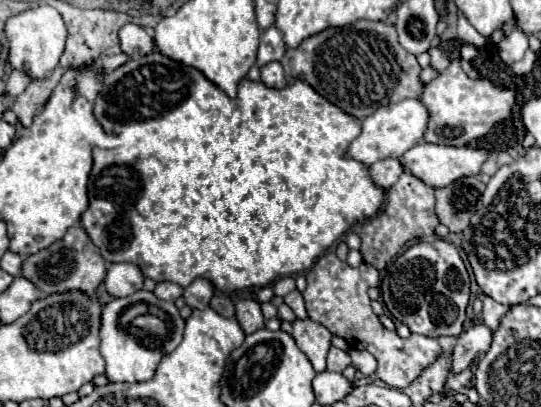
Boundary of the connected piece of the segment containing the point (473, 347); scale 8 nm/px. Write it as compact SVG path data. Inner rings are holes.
M474 324L458 336L458 342L452 352L452 374L460 374L476 354L488 352L492 342L492 332L484 324Z

